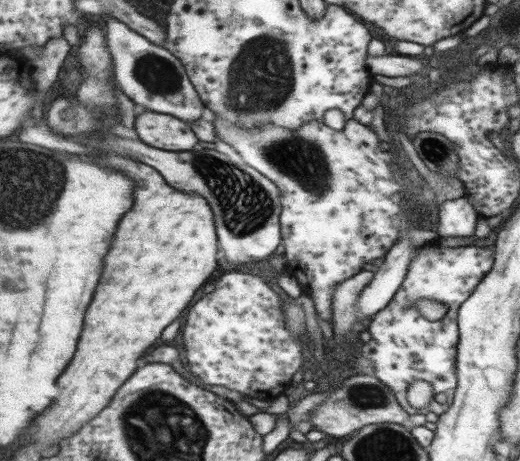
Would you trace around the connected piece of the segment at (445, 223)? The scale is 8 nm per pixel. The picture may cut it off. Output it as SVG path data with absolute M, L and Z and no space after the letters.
M466 198L444 201L438 211L437 233L439 236L472 236L478 214Z

